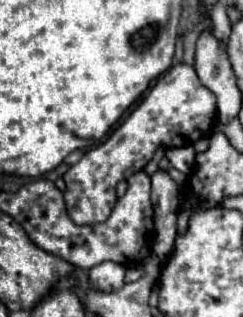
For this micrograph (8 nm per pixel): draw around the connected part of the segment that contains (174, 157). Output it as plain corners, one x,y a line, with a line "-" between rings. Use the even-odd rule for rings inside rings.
184,145
184,147
172,147
166,151
166,159
170,161
172,167
176,167
182,173
192,173
194,169
194,147
192,145

